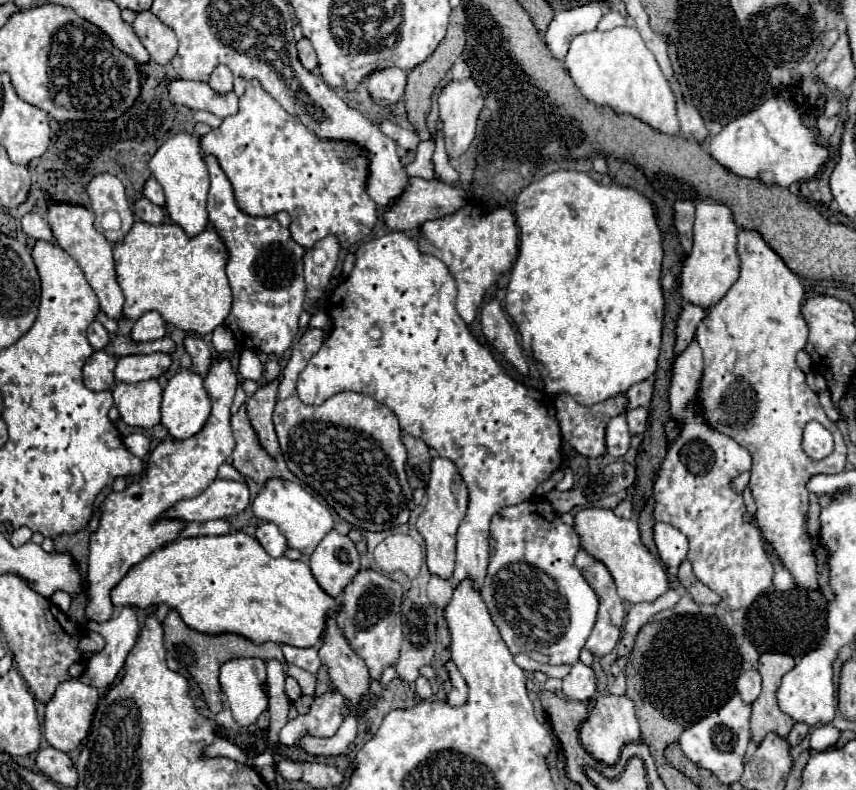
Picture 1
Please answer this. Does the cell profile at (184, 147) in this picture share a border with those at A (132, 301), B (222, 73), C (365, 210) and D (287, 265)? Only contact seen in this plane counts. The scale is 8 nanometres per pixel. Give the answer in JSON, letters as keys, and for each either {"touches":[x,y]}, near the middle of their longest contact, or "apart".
{"A":{"touches":[185,231]},"B":"apart","C":{"touches":[200,146]},"D":{"touches":[208,190]}}

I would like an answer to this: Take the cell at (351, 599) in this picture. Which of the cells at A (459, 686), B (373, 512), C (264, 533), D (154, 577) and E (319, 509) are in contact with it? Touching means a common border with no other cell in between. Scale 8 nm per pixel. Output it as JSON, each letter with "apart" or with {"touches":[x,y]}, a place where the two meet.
{"A":"apart","B":"apart","C":"apart","D":{"touches":[338,605]},"E":"apart"}

